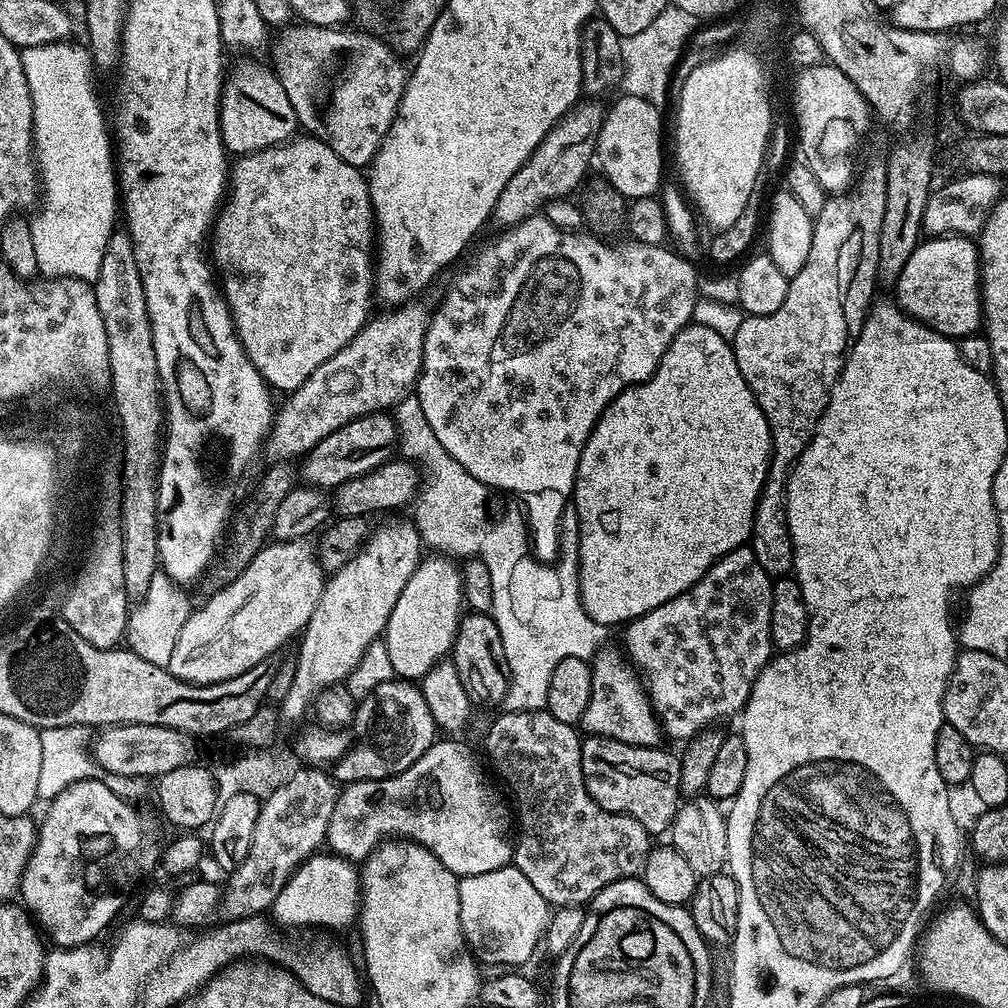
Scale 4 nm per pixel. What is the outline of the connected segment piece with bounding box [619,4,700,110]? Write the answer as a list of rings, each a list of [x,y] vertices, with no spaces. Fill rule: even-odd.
[[[670,4],[641,33],[621,37],[619,46],[623,66],[623,93],[642,98],[655,108],[665,109],[672,72],[683,48],[685,50],[687,47],[691,34],[696,32],[699,26],[700,21],[696,16]]]

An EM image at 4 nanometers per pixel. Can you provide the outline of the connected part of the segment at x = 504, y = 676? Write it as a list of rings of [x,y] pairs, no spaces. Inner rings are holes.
[[[469,611],[461,615],[460,625],[452,643],[450,659],[458,670],[462,686],[472,699],[473,705],[503,705],[508,693],[508,663],[506,662],[506,646],[502,642],[502,634],[498,634],[496,620],[487,612]]]

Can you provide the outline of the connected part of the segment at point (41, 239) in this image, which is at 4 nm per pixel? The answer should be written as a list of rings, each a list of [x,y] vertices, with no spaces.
[[[72,43],[20,49],[22,70],[26,70],[26,86],[30,86],[30,98],[34,106],[32,146],[42,185],[40,213],[31,217],[30,223],[34,234],[34,255],[38,257],[36,271],[41,277],[65,276],[94,282],[98,278],[98,270],[102,270],[106,242],[110,242],[118,224],[118,168],[114,163],[114,140],[110,135],[110,124],[104,121],[104,108],[92,85],[92,54],[87,47],[80,45],[79,48]]]

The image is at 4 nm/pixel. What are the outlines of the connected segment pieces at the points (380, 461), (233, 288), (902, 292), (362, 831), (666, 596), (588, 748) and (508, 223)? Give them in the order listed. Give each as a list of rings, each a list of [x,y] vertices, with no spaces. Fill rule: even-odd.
[[[387,411],[372,412],[369,416],[360,416],[354,422],[334,430],[318,446],[309,450],[302,460],[302,480],[305,485],[318,489],[334,490],[339,484],[353,480],[367,472],[387,464],[393,459],[398,448],[396,421]]]
[[[297,134],[287,144],[278,144],[274,148],[251,152],[249,156],[239,157],[231,165],[230,179],[226,199],[216,214],[216,223],[210,233],[210,260],[218,273],[218,283],[222,289],[224,301],[232,315],[232,324],[236,327],[238,338],[258,374],[277,393],[290,394],[326,362],[326,358],[334,358],[342,346],[346,346],[368,323],[373,315],[374,305],[374,241],[376,239],[376,222],[372,218],[372,203],[368,193],[368,181],[361,169],[350,166],[350,162],[342,162],[326,142],[316,136]]]
[[[933,236],[921,239],[914,254],[906,258],[902,274],[898,274],[894,285],[895,303],[907,316],[938,334],[949,338],[975,336],[982,328],[982,309],[980,306],[980,249],[975,239],[966,236]]]
[[[437,739],[430,750],[414,762],[414,766],[388,780],[356,780],[343,785],[336,798],[334,814],[330,814],[327,847],[332,847],[329,849],[344,860],[363,862],[372,849],[389,837],[403,838],[428,848],[434,858],[438,858],[438,862],[442,862],[442,866],[446,866],[446,870],[453,872],[457,878],[507,867],[511,863],[514,847],[510,837],[512,818],[507,801],[488,780],[477,756],[460,740]]]
[[[689,322],[670,342],[666,354],[662,354],[656,373],[641,384],[622,390],[622,394],[608,403],[582,450],[576,471],[576,487],[572,489],[570,500],[576,506],[576,517],[580,523],[580,601],[586,614],[605,626],[627,625],[629,620],[637,620],[642,614],[662,606],[662,602],[670,602],[670,598],[694,586],[694,582],[701,580],[706,570],[710,570],[712,563],[730,554],[730,550],[745,547],[752,535],[754,510],[771,461],[772,431],[750,386],[746,386],[746,378],[742,378],[742,370],[738,370],[731,343],[725,333],[710,330],[710,326],[705,324]]]
[[[589,735],[580,745],[580,765],[586,782],[586,790],[598,806],[611,812],[633,816],[649,834],[667,833],[672,827],[672,820],[680,808],[680,761],[675,755],[663,752],[663,747],[643,748],[626,742],[611,740],[606,736]]]
[[[596,98],[581,99],[548,131],[546,138],[542,138],[522,170],[518,170],[518,174],[506,182],[506,190],[498,194],[491,218],[491,223],[497,224],[497,229],[510,228],[528,216],[537,215],[551,200],[571,197],[571,192],[576,187],[577,191],[585,183],[589,175],[588,167],[594,164],[596,135],[600,132],[606,111],[605,105],[600,104],[603,103]]]

